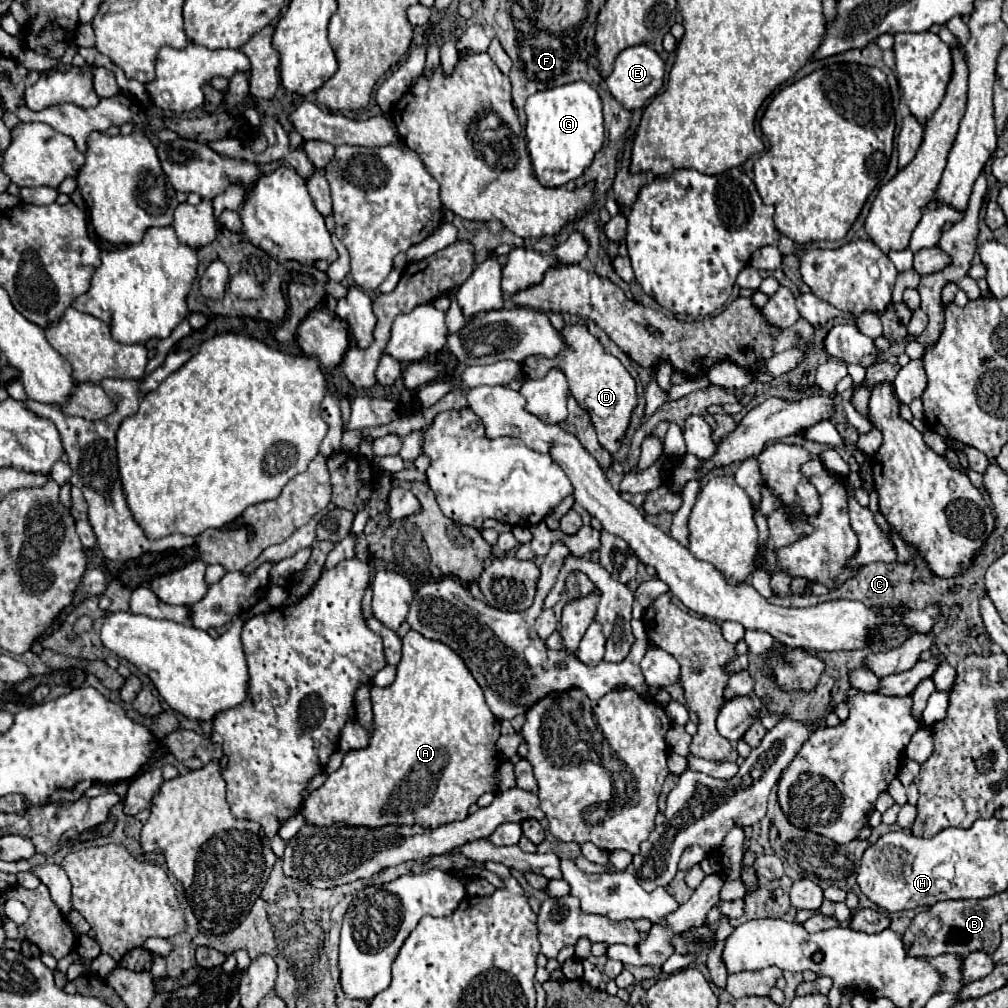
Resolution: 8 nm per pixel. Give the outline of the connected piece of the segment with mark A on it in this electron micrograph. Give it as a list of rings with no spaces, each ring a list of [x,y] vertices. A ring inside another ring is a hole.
[[[409,630],[403,638],[403,658],[397,666],[397,678],[387,688],[371,688],[375,730],[365,750],[345,754],[337,772],[317,788],[303,804],[303,816],[309,824],[327,826],[331,822],[349,826],[379,828],[385,824],[421,824],[437,828],[467,818],[467,808],[485,792],[497,790],[495,772],[499,756],[495,742],[501,736],[499,720],[485,704],[485,696],[469,668],[447,644],[429,640]]]

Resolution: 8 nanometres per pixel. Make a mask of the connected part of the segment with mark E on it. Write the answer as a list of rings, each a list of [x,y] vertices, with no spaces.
[[[639,44],[625,48],[617,56],[613,72],[605,78],[605,84],[609,92],[615,96],[615,100],[621,102],[627,110],[639,110],[663,88],[663,78],[665,78],[665,62],[661,60],[661,56],[647,44]]]

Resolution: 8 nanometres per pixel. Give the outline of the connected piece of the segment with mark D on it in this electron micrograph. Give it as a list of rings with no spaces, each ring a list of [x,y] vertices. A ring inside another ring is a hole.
[[[565,324],[561,330],[561,336],[567,344],[555,358],[545,356],[527,356],[521,364],[523,374],[527,378],[543,378],[551,368],[563,370],[569,382],[571,394],[577,398],[581,406],[585,406],[591,414],[593,426],[597,430],[599,442],[603,448],[607,448],[611,454],[619,450],[619,440],[625,434],[631,412],[637,406],[637,394],[635,394],[635,380],[625,370],[625,366],[611,354],[605,352],[601,342],[587,330],[583,324]]]

